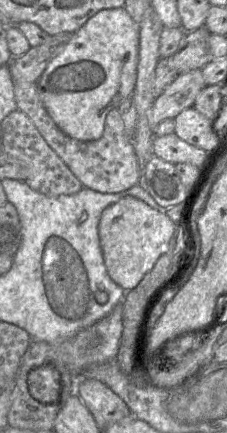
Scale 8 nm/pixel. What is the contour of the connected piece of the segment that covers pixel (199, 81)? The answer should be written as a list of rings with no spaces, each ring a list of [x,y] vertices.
[[[201,69],[179,73],[163,93],[156,97],[152,108],[149,110],[149,125],[153,132],[163,120],[167,118],[175,119],[175,117],[184,109],[193,107],[197,95],[205,86],[206,83]]]

